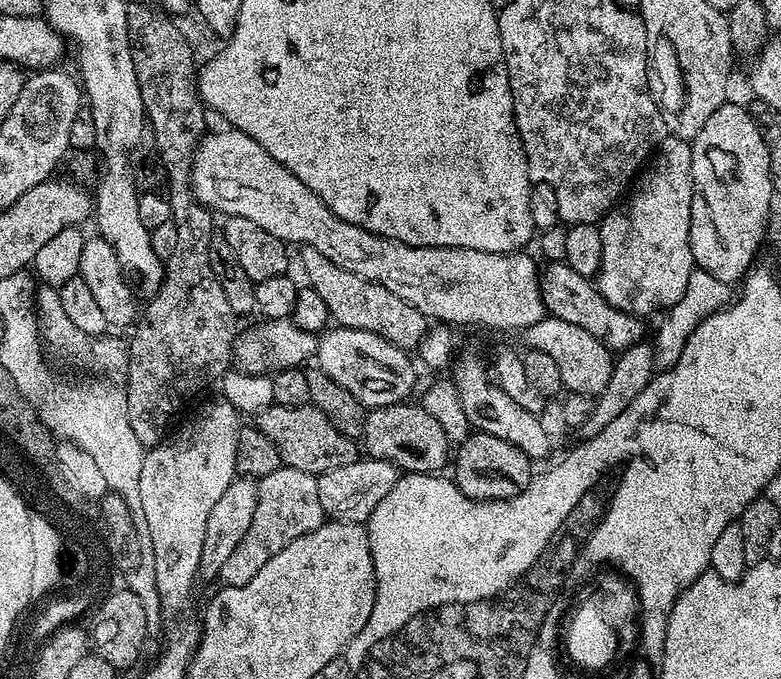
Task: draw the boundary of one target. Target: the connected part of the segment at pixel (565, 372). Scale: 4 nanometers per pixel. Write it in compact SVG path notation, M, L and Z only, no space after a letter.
M548 316L527 328L526 336L528 348L537 348L550 354L550 358L554 358L558 371L562 373L564 388L568 392L596 398L606 391L606 382L610 382L614 356L606 346L602 346L602 342L598 342L598 338L594 338L594 334L582 330L582 326L574 326L574 322L562 322L557 316Z

